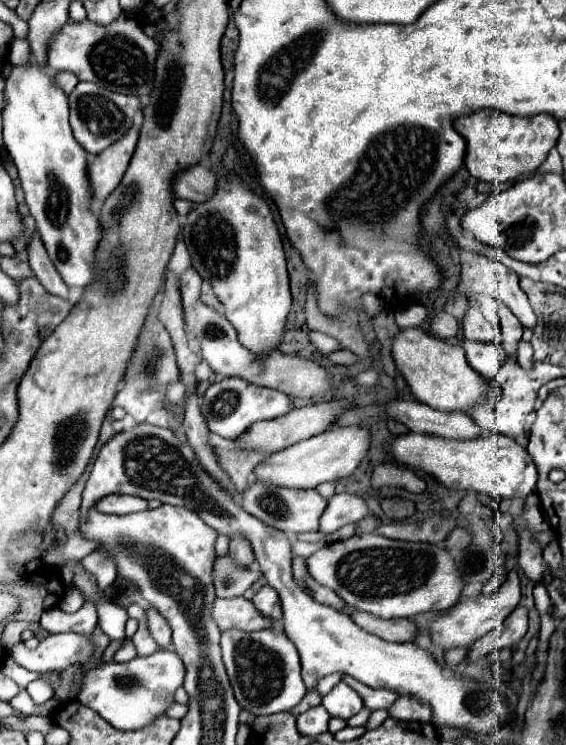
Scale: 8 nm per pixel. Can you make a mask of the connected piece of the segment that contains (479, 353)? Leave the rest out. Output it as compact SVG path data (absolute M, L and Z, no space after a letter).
M461 341L461 347L465 349L465 357L469 365L481 373L485 379L495 379L495 375L501 369L501 359L505 357L505 349L499 343L477 343L477 341Z

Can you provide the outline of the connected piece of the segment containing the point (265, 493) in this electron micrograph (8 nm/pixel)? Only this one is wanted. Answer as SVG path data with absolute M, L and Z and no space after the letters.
M251 481L247 489L239 495L241 507L261 519L263 523L287 533L287 535L297 535L305 531L317 531L319 529L319 515L323 515L327 501L315 491L315 489L289 489L289 487L275 487L267 485L261 481Z

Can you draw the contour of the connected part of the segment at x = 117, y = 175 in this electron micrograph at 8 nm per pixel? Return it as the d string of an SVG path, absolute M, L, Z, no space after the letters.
M139 117L133 123L131 131L123 135L123 139L115 141L107 151L91 157L89 161L89 179L93 187L95 199L105 199L113 193L113 189L119 185L119 181L125 175L125 169L133 157L135 145L139 139Z

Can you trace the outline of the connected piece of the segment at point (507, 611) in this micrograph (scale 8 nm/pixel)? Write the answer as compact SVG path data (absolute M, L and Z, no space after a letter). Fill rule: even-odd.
M509 571L507 577L507 597L499 593L499 589L493 595L477 595L477 597L461 597L445 615L433 619L429 623L429 637L435 645L439 645L443 651L449 651L453 647L469 647L473 641L501 625L519 605L521 591L519 591L519 577L515 571Z

